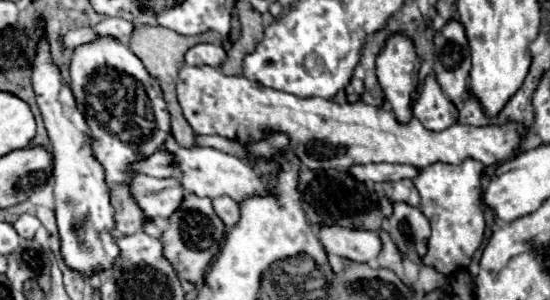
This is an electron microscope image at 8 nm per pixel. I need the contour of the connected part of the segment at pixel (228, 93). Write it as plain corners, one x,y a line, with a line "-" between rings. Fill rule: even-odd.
185,65
179,69
177,97
187,123
197,135
257,141
271,131
285,131
291,137
291,147
301,157
303,167
309,169
347,169
367,163
425,167
435,161
461,163
467,157
473,157
483,165
493,165
509,159
519,147
519,135
509,127
471,127
457,123
443,131
427,131
415,117
407,125
397,123
387,101
377,109
363,101
337,105
319,97
301,99
291,93
263,87
243,75
223,75
221,69
207,65

